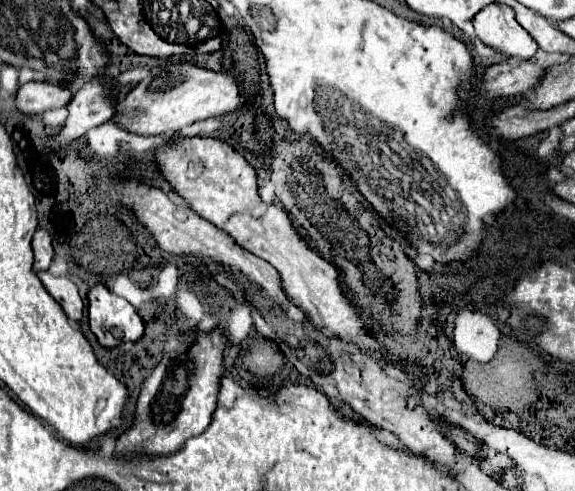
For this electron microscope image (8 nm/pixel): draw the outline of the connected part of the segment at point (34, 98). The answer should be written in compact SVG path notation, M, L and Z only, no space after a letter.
M33 79L19 87L17 109L27 115L35 115L35 113L43 113L47 109L63 107L71 101L71 97L73 97L73 93L65 85L47 83L43 79Z

